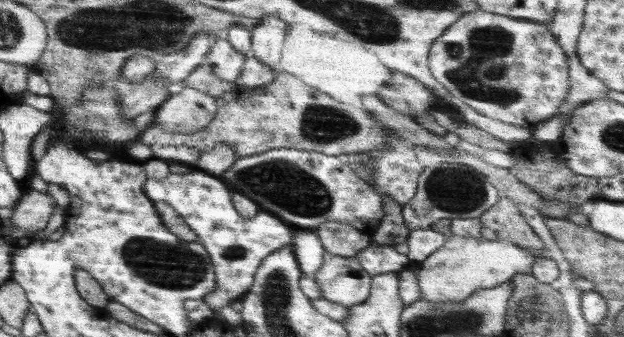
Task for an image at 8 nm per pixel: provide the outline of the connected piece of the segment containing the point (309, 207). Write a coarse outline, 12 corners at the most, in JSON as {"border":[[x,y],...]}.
{"border":[[282,147],[219,178],[311,230],[370,234],[382,195],[342,157]]}

